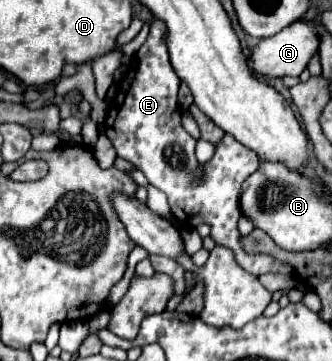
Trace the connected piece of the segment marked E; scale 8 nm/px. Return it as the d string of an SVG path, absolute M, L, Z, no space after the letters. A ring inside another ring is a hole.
M161 21L151 23L151 31L141 49L133 55L129 71L119 83L119 93L115 103L111 103L105 117L105 135L111 139L119 157L127 159L133 167L141 169L151 185L161 189L171 205L173 215L179 223L185 223L191 215L193 221L207 223L211 227L211 237L217 245L233 251L235 261L241 263L251 275L263 275L271 271L283 271L287 265L277 263L269 255L247 255L239 247L237 219L241 217L239 195L243 181L259 167L259 157L245 149L239 141L225 135L217 145L217 151L211 161L199 163L195 157L195 139L181 127L181 109L177 105L179 77L175 75L167 47L163 41L165 25ZM203 171L203 177L195 181L195 173Z

